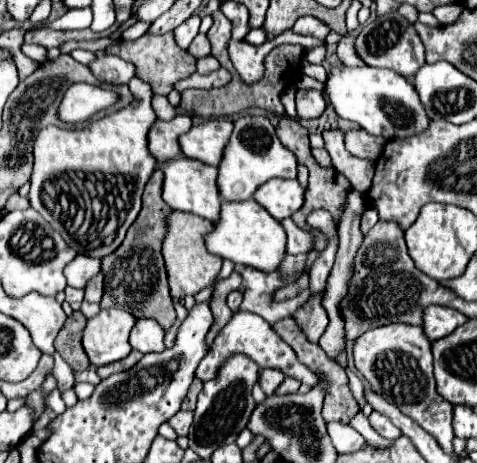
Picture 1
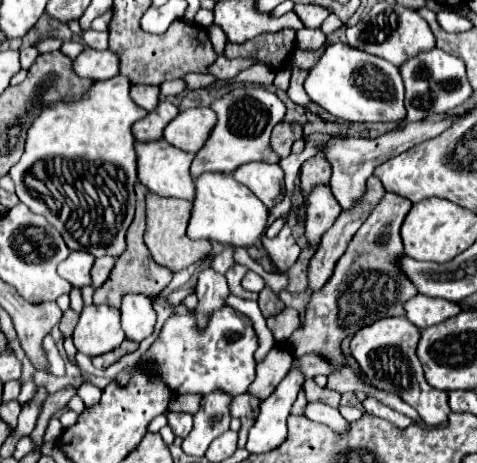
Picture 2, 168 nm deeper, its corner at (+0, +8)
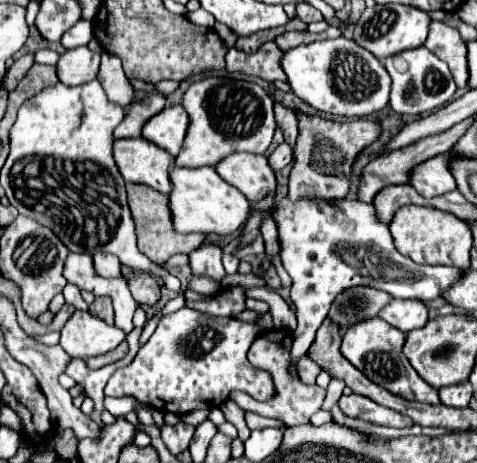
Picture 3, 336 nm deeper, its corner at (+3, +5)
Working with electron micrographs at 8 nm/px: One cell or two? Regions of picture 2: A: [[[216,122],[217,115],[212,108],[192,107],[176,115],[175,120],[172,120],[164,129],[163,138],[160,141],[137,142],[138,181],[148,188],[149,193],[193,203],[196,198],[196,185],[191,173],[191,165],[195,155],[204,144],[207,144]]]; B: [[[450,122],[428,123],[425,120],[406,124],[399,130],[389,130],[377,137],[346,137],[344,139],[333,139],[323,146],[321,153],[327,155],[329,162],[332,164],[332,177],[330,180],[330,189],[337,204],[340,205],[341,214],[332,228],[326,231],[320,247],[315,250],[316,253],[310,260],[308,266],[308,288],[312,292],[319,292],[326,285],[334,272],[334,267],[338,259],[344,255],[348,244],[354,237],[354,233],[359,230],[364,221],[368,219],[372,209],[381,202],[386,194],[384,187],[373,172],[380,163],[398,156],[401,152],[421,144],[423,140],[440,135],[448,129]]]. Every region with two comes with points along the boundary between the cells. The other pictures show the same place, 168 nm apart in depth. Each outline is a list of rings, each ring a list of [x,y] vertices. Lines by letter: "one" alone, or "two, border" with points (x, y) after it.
A: two, border (163, 139), (184, 151), (195, 154)
B: two, border (372, 176), (366, 181), (365, 192), (355, 205), (350, 210), (341, 211)

